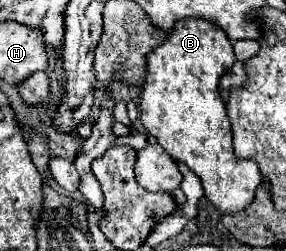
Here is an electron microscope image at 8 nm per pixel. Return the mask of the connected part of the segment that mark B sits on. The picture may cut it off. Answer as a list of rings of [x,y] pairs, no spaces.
[[[200,17],[176,21],[158,49],[146,57],[146,81],[140,89],[140,121],[148,133],[170,153],[184,161],[202,181],[210,203],[222,213],[236,213],[250,205],[260,185],[260,171],[254,161],[238,159],[232,149],[232,129],[226,105],[218,93],[218,81],[236,61],[228,35]]]

